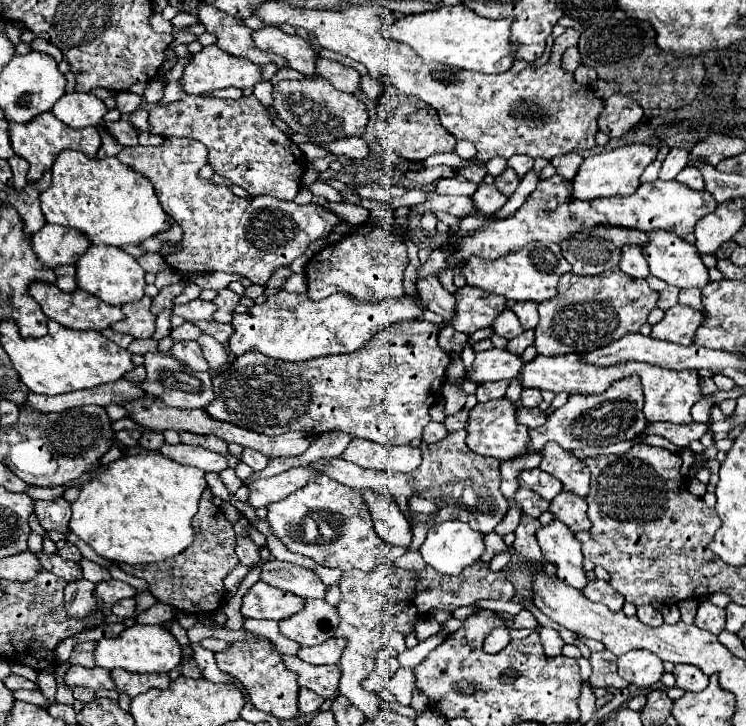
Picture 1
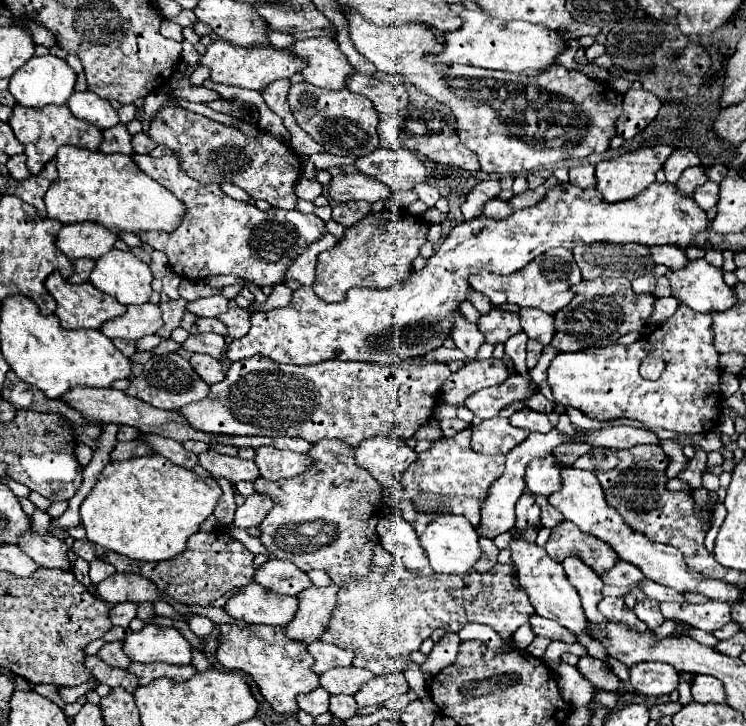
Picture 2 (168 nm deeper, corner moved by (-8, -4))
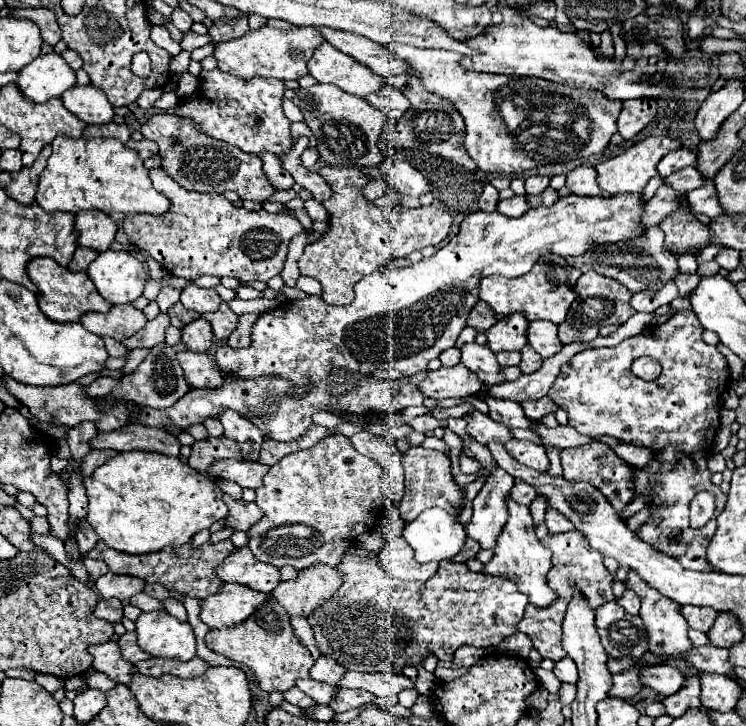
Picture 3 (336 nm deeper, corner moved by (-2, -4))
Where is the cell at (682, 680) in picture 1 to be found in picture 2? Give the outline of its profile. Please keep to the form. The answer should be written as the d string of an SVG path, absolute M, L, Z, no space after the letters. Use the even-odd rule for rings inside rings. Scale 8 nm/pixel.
M695 675L693 683L691 683L691 691L693 691L693 699L699 703L719 703L725 701L725 693L723 693L723 683L711 675Z

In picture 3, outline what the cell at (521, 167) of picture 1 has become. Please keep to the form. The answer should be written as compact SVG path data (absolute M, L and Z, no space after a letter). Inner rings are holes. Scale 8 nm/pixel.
M541 175L529 177L525 181L525 187L527 187L527 193L529 195L541 195L549 187L549 177L541 177Z

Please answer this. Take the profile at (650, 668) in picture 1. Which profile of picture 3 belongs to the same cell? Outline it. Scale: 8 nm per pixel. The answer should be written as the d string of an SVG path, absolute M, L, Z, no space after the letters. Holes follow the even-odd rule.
M653 665L641 671L641 681L645 687L667 697L667 695L677 693L683 687L685 675L681 669L671 667L671 665Z

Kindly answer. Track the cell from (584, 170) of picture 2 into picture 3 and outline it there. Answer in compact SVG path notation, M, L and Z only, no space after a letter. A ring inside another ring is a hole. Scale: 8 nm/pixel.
M577 167L567 175L567 187L571 189L571 193L577 195L607 195L605 191L599 189L597 185L597 171L595 167Z

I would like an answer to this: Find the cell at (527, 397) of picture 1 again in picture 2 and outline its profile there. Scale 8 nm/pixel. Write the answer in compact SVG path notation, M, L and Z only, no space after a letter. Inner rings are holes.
M535 393L535 395L531 395L527 401L525 401L525 407L529 407L529 409L533 409L533 411L541 411L541 413L551 413L553 411L553 403L545 397L545 395L541 395L541 393Z

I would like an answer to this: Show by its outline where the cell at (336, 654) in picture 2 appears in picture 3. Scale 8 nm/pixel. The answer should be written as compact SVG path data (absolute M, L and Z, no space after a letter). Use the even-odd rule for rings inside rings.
M321 655L321 657L315 661L315 665L311 667L311 673L309 673L309 675L311 675L313 679L317 679L317 681L323 681L323 683L327 683L327 685L337 687L339 681L341 681L341 677L345 675L345 669L341 669L341 665L337 665L331 657Z

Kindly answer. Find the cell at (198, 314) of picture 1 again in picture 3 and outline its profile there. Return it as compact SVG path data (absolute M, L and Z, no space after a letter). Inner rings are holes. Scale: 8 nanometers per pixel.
M189 283L181 291L181 303L187 309L193 309L193 311L205 315L205 313L211 313L211 311L217 311L219 309L221 297L217 295L215 289L203 289L203 287L195 285L195 283Z

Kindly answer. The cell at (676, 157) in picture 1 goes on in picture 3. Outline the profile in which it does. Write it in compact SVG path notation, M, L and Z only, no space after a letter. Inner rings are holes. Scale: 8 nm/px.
M677 149L673 153L667 153L659 161L657 169L659 169L661 177L669 177L671 173L675 173L675 171L679 171L683 167L689 167L689 165L695 165L695 155L689 149Z

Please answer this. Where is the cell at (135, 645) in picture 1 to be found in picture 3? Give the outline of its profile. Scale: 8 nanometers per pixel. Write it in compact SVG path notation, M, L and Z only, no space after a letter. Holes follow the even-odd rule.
M165 611L141 613L135 625L141 649L153 657L175 657L189 661L197 655L193 627L189 623L181 623Z

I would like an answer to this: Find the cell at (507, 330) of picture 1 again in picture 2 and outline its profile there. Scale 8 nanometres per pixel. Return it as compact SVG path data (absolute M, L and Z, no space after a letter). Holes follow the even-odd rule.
M521 331L521 333L515 333L511 335L507 341L505 341L505 353L513 359L513 365L517 367L517 371L525 377L525 379L531 379L529 375L529 369L525 365L525 347L527 347L527 335Z

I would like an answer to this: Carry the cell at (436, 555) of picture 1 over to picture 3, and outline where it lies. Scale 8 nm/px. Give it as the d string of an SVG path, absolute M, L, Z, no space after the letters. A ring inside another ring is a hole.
M433 507L409 521L401 537L415 551L419 563L429 563L453 559L461 551L467 535L455 515Z

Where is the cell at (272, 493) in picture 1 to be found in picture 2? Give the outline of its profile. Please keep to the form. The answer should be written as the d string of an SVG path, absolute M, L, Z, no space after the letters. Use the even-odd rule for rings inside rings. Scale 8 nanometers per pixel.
M255 491L253 495L249 495L245 499L245 505L237 507L233 525L239 529L249 529L253 525L259 525L263 521L263 517L271 511L271 507L273 507L273 499L269 495Z

